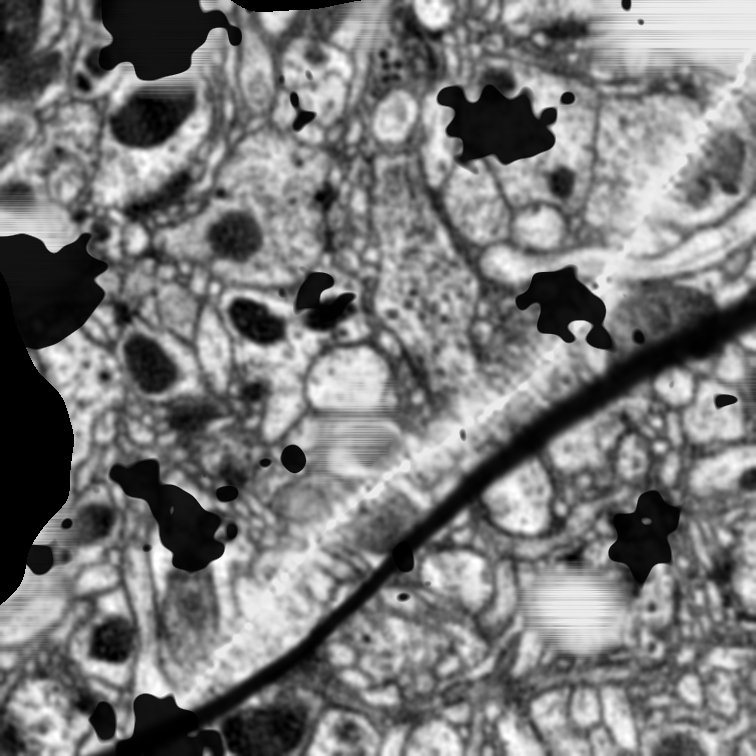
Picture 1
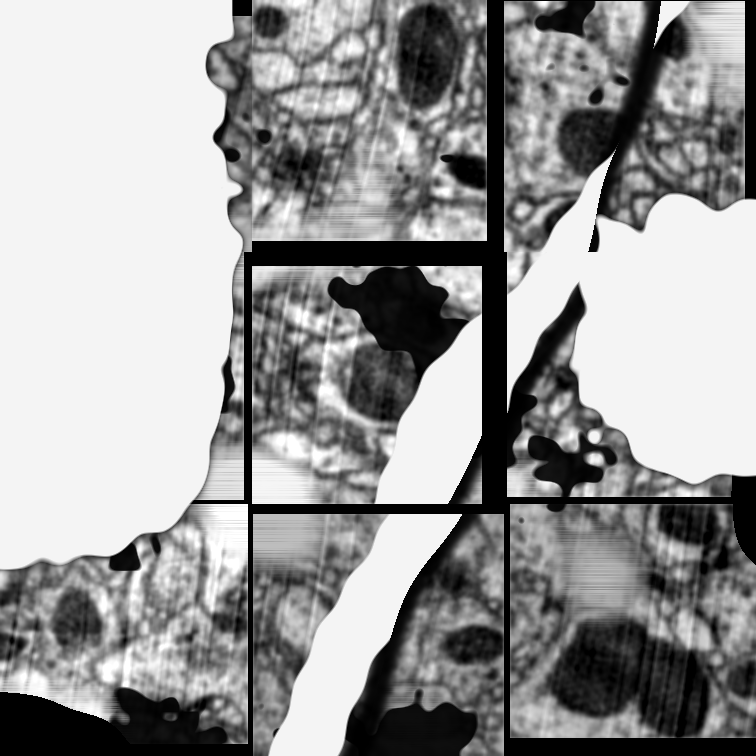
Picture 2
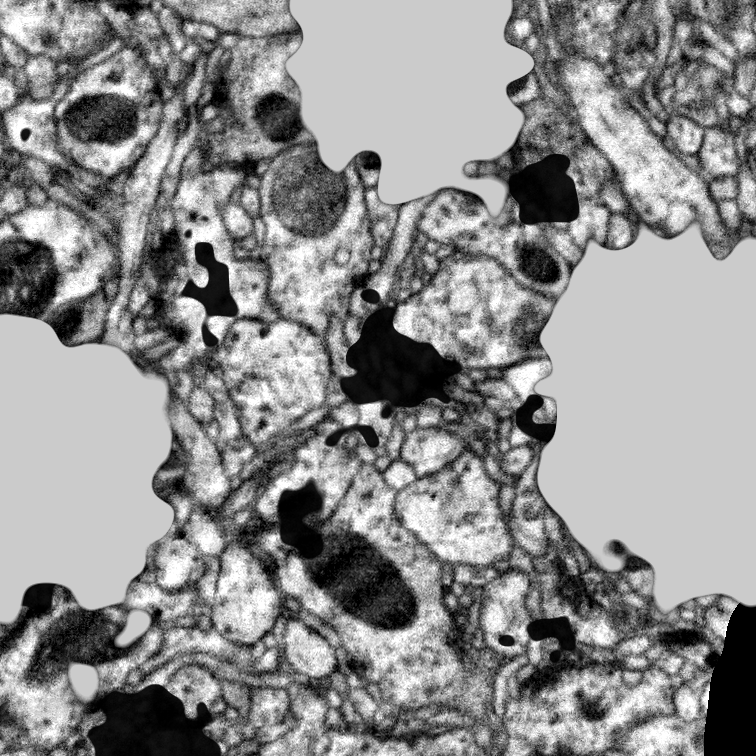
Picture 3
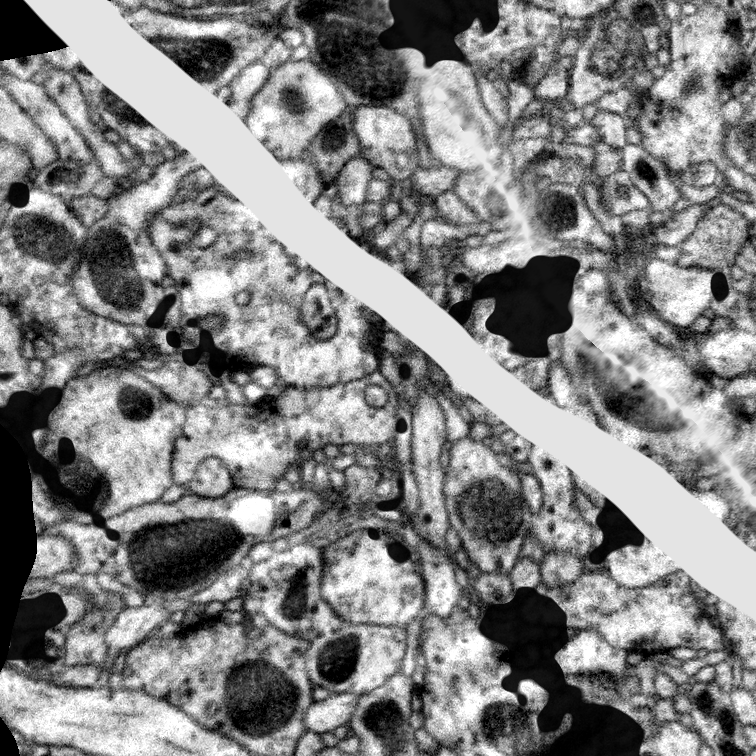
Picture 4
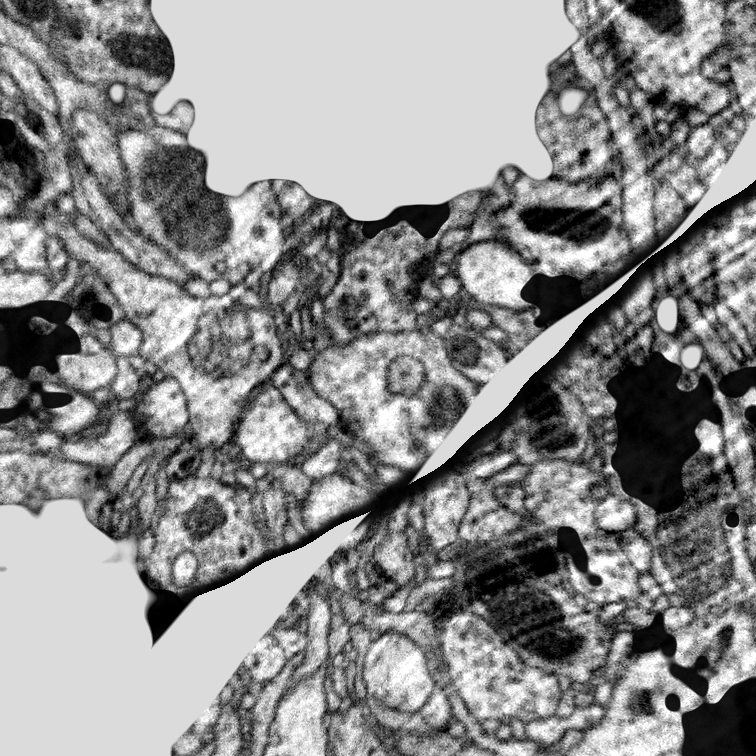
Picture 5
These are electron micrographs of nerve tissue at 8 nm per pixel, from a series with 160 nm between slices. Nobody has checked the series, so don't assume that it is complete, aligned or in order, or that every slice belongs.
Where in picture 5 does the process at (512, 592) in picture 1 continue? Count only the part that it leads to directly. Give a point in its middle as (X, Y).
(295, 480)

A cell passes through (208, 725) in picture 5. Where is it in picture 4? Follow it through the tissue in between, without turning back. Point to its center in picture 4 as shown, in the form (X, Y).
(619, 197)

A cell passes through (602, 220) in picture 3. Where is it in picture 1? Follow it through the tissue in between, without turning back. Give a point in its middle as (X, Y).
(212, 345)

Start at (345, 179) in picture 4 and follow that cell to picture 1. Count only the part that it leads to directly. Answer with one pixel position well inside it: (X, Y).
(672, 385)

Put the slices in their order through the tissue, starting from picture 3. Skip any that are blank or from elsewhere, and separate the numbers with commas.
3, 4, 2, 1, 5

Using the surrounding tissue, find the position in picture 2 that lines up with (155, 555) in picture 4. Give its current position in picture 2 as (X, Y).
(425, 27)

